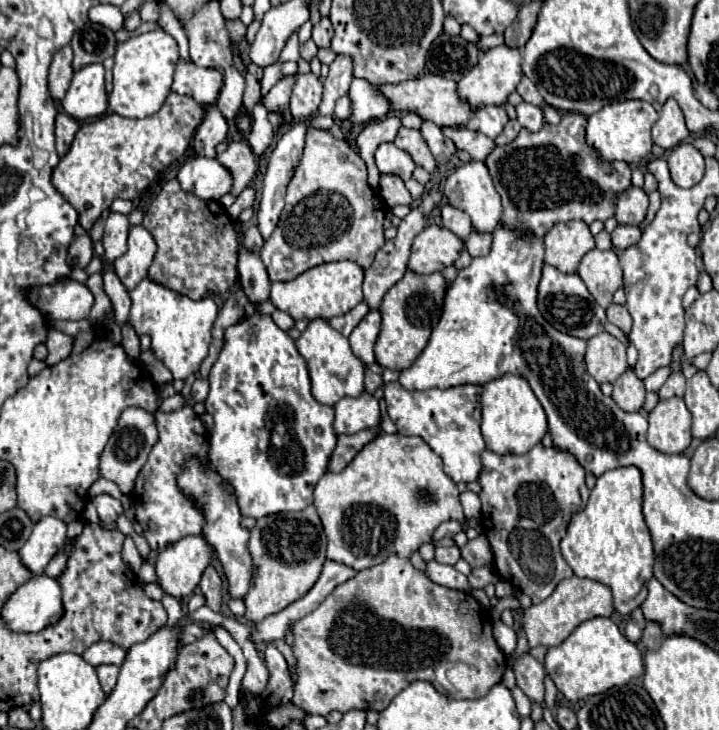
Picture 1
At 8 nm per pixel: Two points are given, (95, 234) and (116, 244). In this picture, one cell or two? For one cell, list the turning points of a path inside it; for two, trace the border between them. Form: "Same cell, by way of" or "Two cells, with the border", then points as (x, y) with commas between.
Two cells, with the border (101, 241), (104, 237), (104, 229), (110, 212)

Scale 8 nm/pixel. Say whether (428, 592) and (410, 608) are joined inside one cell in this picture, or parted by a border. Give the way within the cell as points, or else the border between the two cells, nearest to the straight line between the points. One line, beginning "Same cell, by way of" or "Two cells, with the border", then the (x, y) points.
Same cell, by way of (417, 599)

